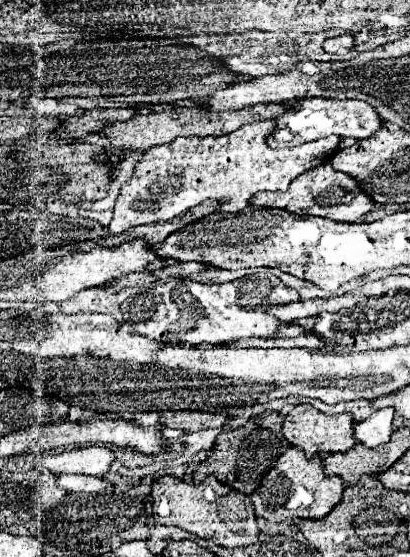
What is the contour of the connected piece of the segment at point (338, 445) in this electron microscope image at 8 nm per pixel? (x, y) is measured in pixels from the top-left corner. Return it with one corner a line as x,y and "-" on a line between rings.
349,412
327,416
323,414
323,454
343,452
355,446
353,416

